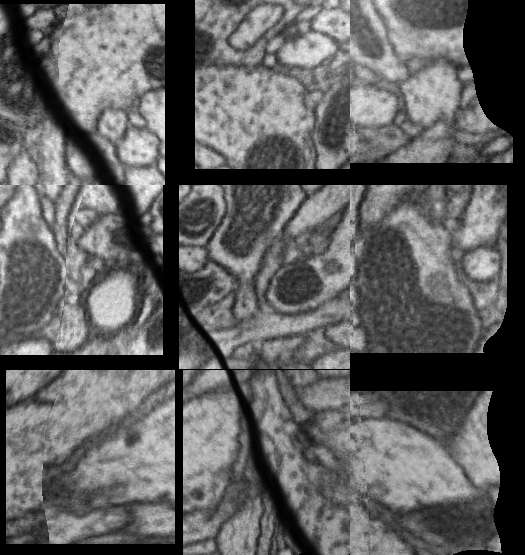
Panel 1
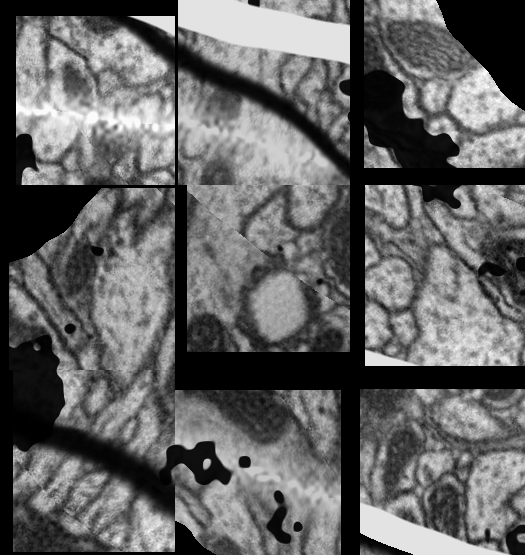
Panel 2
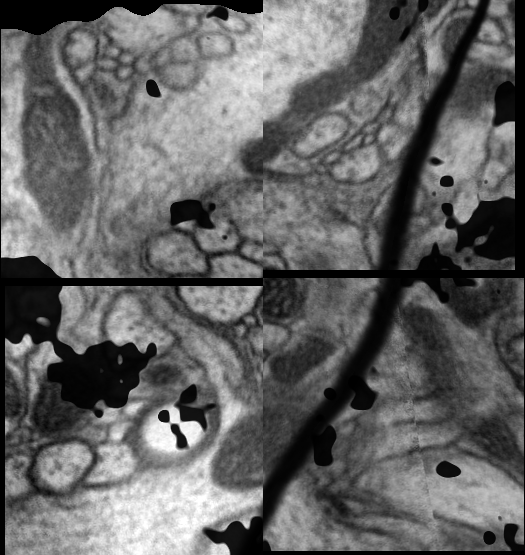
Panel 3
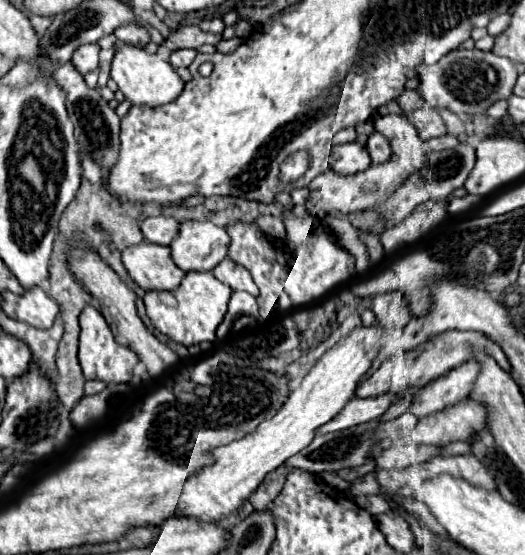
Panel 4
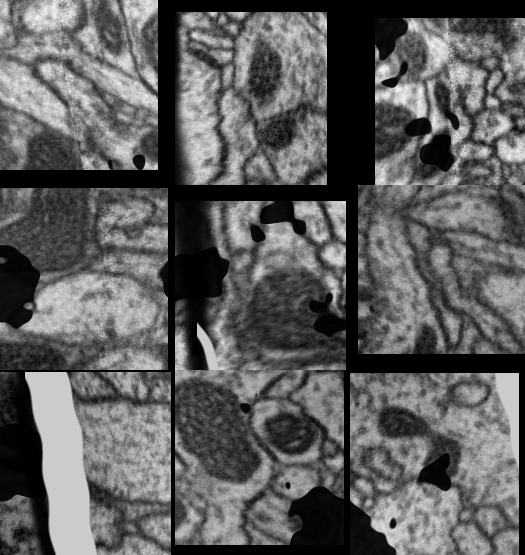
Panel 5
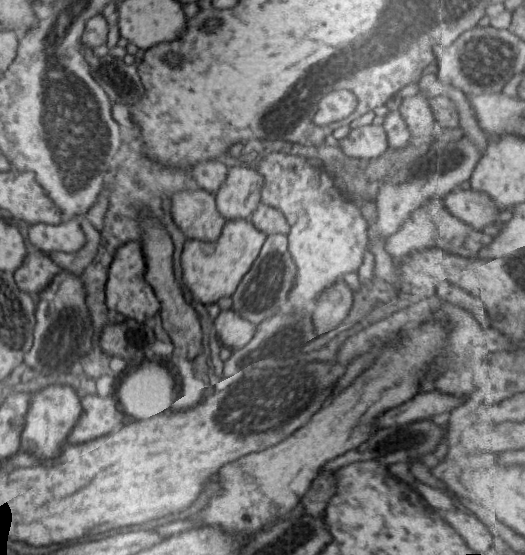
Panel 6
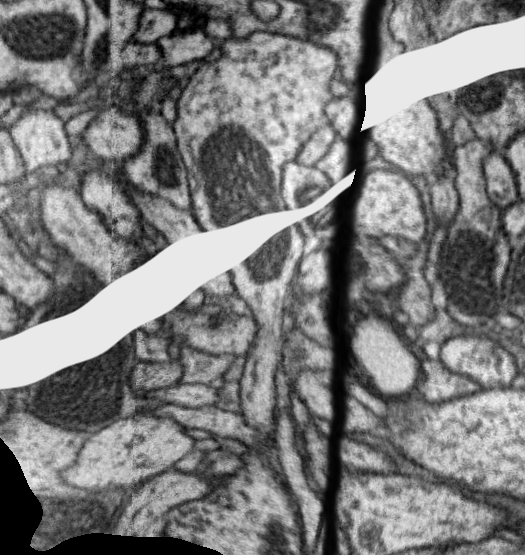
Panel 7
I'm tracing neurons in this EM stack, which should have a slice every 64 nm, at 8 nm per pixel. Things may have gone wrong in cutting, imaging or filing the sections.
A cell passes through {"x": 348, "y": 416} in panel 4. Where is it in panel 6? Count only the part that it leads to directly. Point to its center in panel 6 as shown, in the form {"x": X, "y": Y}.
{"x": 426, "y": 405}

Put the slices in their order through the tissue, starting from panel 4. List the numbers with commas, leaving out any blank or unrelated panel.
4, 6, 3, 2, 1, 5, 7

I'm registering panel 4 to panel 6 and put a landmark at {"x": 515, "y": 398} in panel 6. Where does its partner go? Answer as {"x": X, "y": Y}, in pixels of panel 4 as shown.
{"x": 430, "y": 389}

